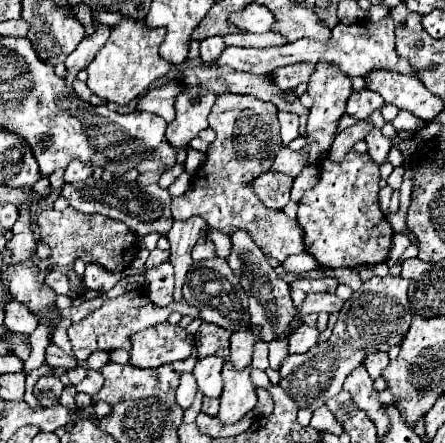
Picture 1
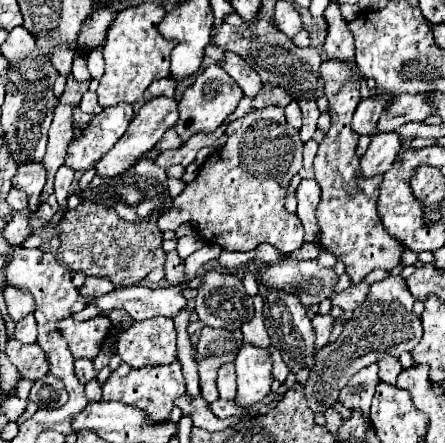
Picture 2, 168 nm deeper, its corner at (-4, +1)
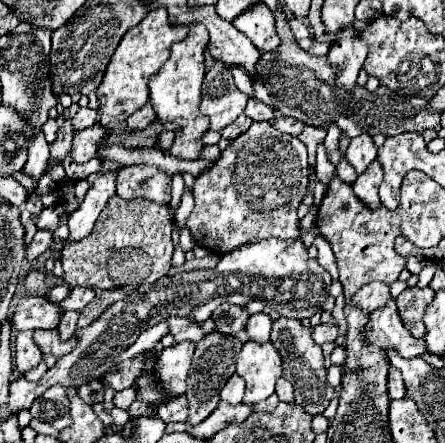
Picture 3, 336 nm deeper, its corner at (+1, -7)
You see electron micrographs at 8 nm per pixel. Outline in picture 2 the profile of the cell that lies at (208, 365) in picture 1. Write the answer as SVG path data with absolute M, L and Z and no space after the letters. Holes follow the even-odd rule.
M224 364L224 366L218 368L216 386L218 386L220 398L224 398L224 400L234 400L234 396L236 396L236 374L234 374L234 364Z

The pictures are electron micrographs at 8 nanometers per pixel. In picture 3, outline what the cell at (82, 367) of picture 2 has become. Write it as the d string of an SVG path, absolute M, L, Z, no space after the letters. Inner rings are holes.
M91 380L87 384L83 384L83 388L79 388L79 396L85 404L97 404L97 402L103 402L103 384L99 380Z

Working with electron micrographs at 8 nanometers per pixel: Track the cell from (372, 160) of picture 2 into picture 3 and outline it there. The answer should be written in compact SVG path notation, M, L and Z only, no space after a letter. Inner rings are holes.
M375 160L375 164L371 164L371 168L367 168L367 172L363 176L357 178L357 182L353 184L353 190L355 190L355 196L367 204L369 208L379 208L381 202L379 202L379 196L377 196L377 190L379 190L379 184L383 180L383 168L381 164Z

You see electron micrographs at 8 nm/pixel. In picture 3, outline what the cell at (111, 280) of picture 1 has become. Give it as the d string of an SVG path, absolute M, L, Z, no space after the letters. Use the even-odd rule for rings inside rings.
M71 288L71 294L61 302L63 310L83 310L95 298L91 288Z

